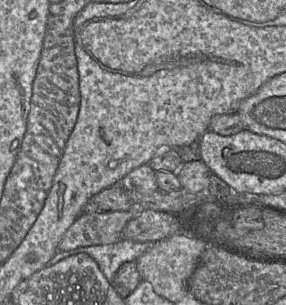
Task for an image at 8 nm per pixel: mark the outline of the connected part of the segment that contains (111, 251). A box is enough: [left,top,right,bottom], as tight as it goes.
[47,239,156,283]

